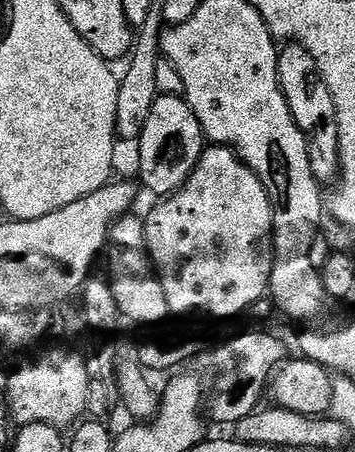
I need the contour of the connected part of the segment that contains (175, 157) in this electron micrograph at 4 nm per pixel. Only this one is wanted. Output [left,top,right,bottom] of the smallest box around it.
[137,94,205,196]

